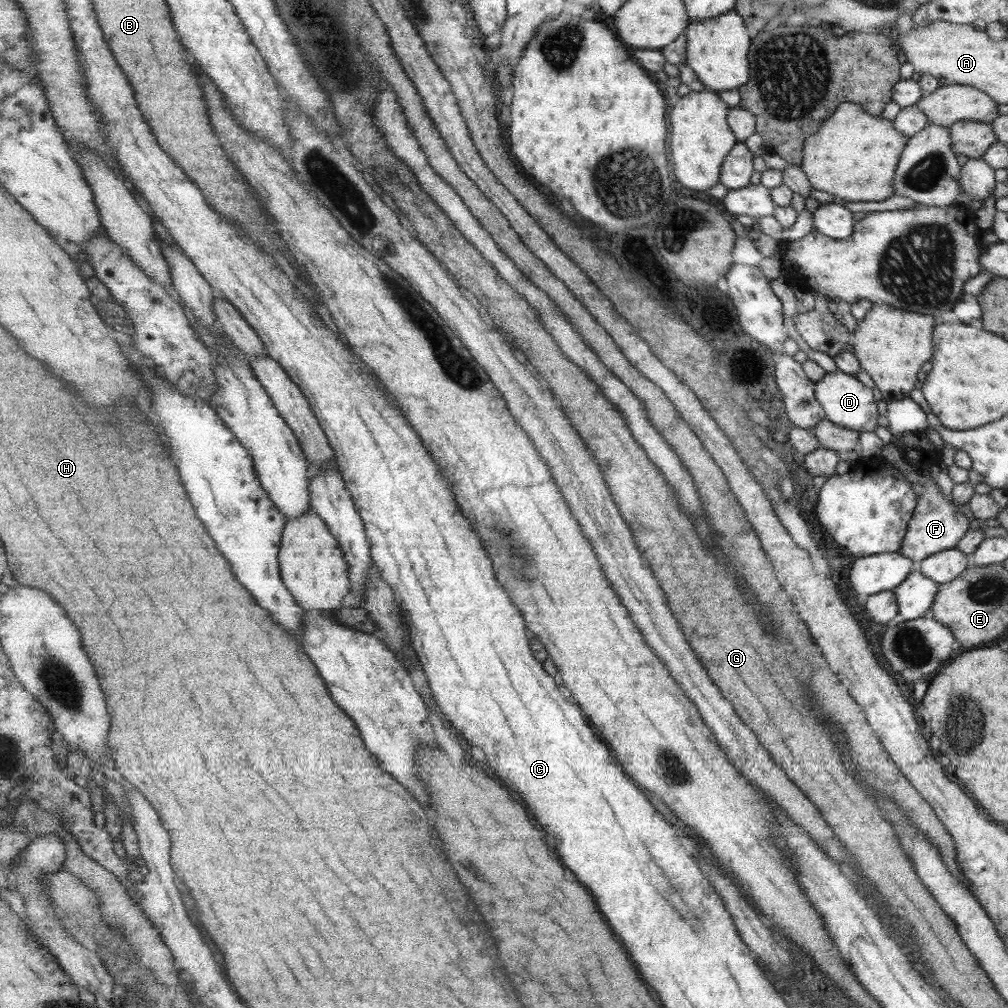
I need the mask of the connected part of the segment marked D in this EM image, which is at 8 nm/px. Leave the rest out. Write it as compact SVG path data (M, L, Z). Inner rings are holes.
M841 371L825 373L817 382L814 382L814 397L817 404L822 406L825 419L837 426L860 433L873 432L877 428L877 412L871 390L863 386L853 375Z

